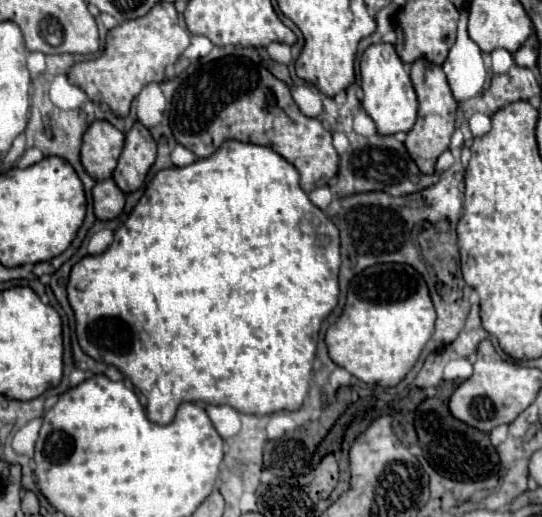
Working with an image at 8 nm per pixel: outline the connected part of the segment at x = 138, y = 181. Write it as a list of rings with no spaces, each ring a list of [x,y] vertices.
[[[135,122],[133,128],[125,134],[125,148],[123,148],[117,168],[113,172],[115,184],[125,194],[137,190],[143,184],[143,180],[155,160],[155,152],[157,152],[157,146],[155,146],[153,136],[149,134],[149,130],[143,124]]]

